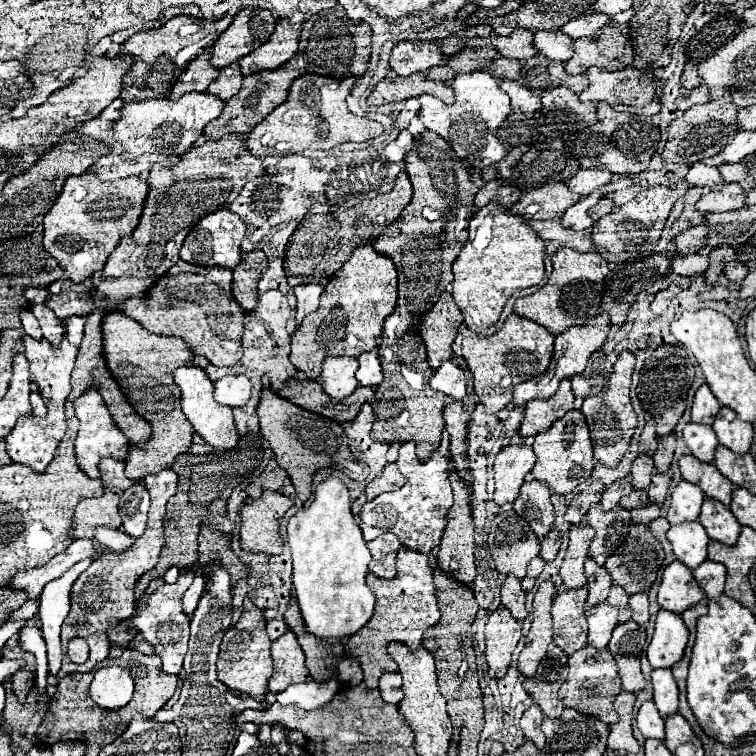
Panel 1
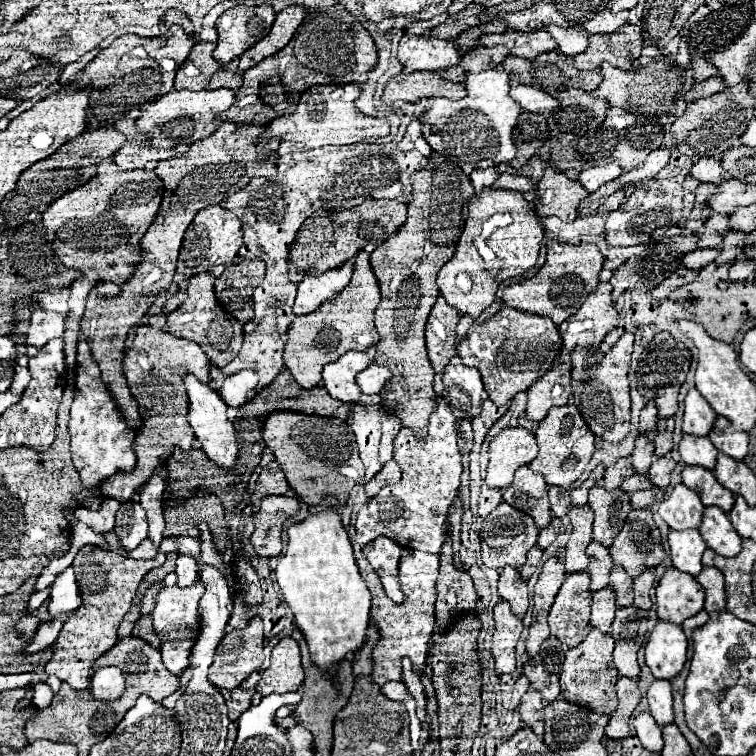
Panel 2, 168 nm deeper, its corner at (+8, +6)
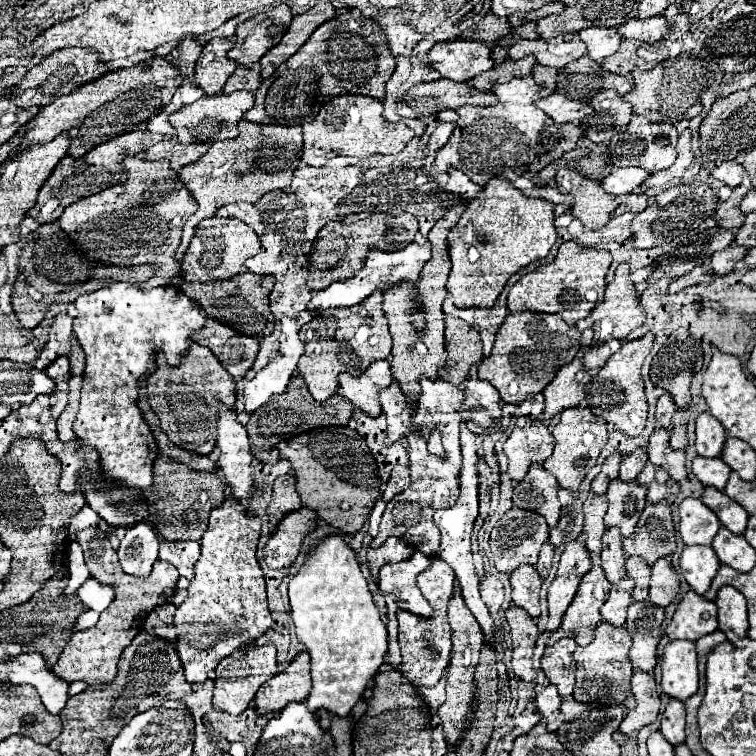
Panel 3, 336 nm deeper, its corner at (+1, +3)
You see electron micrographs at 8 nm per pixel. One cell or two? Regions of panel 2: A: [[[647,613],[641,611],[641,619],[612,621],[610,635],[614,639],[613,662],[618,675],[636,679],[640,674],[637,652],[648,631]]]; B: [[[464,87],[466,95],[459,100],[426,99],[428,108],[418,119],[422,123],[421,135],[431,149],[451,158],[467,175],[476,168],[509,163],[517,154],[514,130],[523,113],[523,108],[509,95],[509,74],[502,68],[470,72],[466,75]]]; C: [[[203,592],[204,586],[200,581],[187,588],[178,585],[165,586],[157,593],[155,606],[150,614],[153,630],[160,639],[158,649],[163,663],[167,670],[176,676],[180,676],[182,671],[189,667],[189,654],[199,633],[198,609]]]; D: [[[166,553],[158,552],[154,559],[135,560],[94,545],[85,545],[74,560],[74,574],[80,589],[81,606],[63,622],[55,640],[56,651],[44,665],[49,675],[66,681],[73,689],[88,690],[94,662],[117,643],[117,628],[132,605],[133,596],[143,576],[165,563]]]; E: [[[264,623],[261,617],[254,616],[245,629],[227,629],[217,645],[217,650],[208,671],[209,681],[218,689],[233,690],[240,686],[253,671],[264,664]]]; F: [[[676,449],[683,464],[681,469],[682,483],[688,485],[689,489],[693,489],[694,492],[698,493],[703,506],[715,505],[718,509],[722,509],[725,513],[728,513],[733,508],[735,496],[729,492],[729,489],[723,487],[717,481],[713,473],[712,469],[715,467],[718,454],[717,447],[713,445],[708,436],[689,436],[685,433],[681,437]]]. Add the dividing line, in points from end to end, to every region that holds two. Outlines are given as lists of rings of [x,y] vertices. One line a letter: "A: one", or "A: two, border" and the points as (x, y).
A: one
B: one
C: one
D: one
E: one
F: two, border (683, 465), (685, 463), (700, 465), (711, 470)

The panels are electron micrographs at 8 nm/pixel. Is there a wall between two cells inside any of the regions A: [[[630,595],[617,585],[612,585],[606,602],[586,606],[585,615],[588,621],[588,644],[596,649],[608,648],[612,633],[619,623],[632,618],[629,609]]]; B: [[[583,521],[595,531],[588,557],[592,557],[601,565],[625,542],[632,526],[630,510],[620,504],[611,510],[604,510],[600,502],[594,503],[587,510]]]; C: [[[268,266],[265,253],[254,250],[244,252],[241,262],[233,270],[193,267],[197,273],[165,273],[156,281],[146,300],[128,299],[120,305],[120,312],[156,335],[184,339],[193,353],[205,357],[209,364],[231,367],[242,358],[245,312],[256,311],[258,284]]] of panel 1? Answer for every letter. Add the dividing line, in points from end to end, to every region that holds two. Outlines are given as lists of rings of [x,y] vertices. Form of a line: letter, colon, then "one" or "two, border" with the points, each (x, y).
A: two, border (606, 602), (612, 603), (617, 608), (617, 620), (619, 622)
B: one
C: two, border (232, 270), (230, 293), (234, 301), (244, 312)

